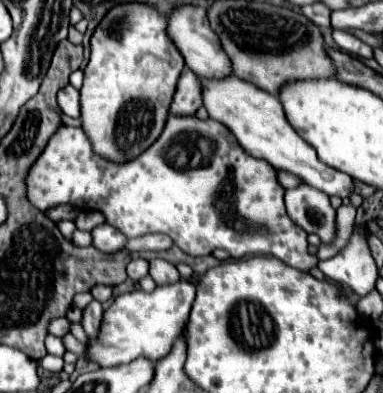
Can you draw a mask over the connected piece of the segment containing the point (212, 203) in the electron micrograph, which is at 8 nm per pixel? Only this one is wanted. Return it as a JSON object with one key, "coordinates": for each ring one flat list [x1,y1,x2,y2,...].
{"coordinates":[[168,115,160,137,144,153,124,163,114,163,92,153,90,139,82,127,62,125,50,137,36,165,32,165,32,173,28,173,28,199,40,211,64,203,76,209,90,207,104,213,106,223,124,231,130,239,148,233,164,233,172,237,186,255,210,255,214,249,224,249,234,259,244,255,274,255,282,263,308,273,318,265,318,257,308,253,308,235,288,217,282,195,284,189,278,185,272,165,248,155,236,137,232,137,232,131,220,121,200,121,194,115]]}

